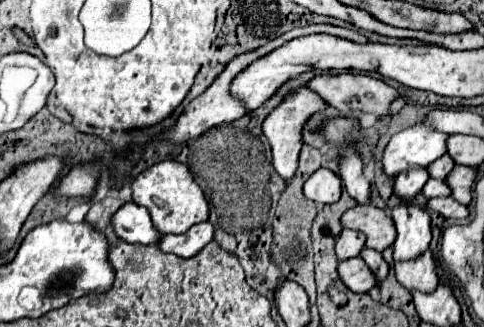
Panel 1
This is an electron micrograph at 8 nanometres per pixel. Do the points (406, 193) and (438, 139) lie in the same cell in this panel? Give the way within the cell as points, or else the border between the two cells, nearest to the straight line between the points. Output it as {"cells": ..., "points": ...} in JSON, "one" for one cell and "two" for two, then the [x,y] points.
{"cells":"two","points":[[396,177],[400,173],[413,169],[417,166],[428,168]]}

